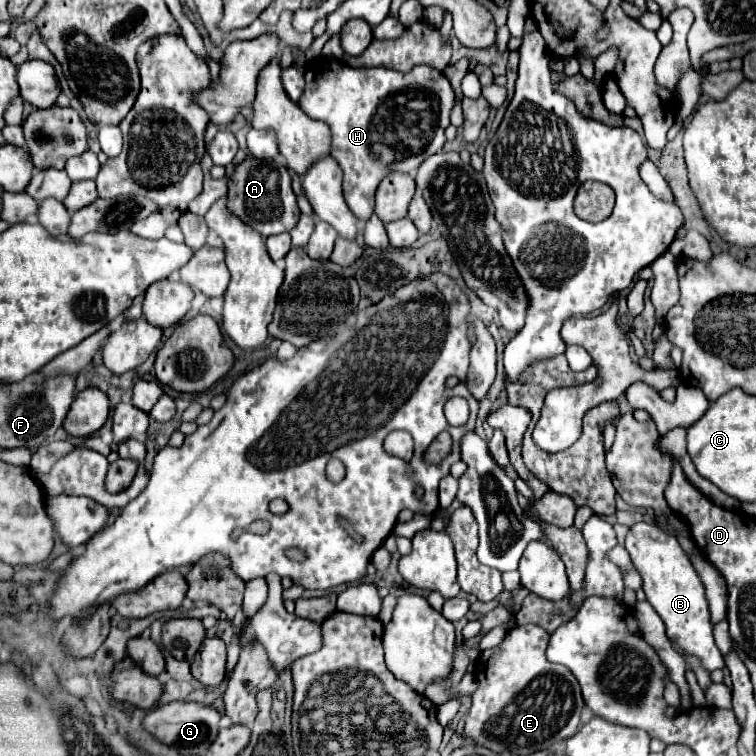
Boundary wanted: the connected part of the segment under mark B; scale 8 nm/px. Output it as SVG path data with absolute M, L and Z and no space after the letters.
M641 521L629 529L625 549L629 551L631 561L643 579L643 591L647 595L647 601L653 605L653 609L667 627L667 637L671 639L671 643L689 655L697 655L707 671L723 669L725 661L713 639L705 587L677 539L673 535L667 535L653 523Z

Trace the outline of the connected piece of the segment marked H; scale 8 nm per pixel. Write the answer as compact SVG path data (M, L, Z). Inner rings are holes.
M339 61L309 65L305 73L307 85L297 105L311 119L323 119L333 133L331 157L343 171L343 195L361 221L373 215L375 189L379 181L391 173L409 173L419 163L445 145L445 127L453 107L453 89L447 77L429 67L417 65L407 73L369 67L351 69Z

